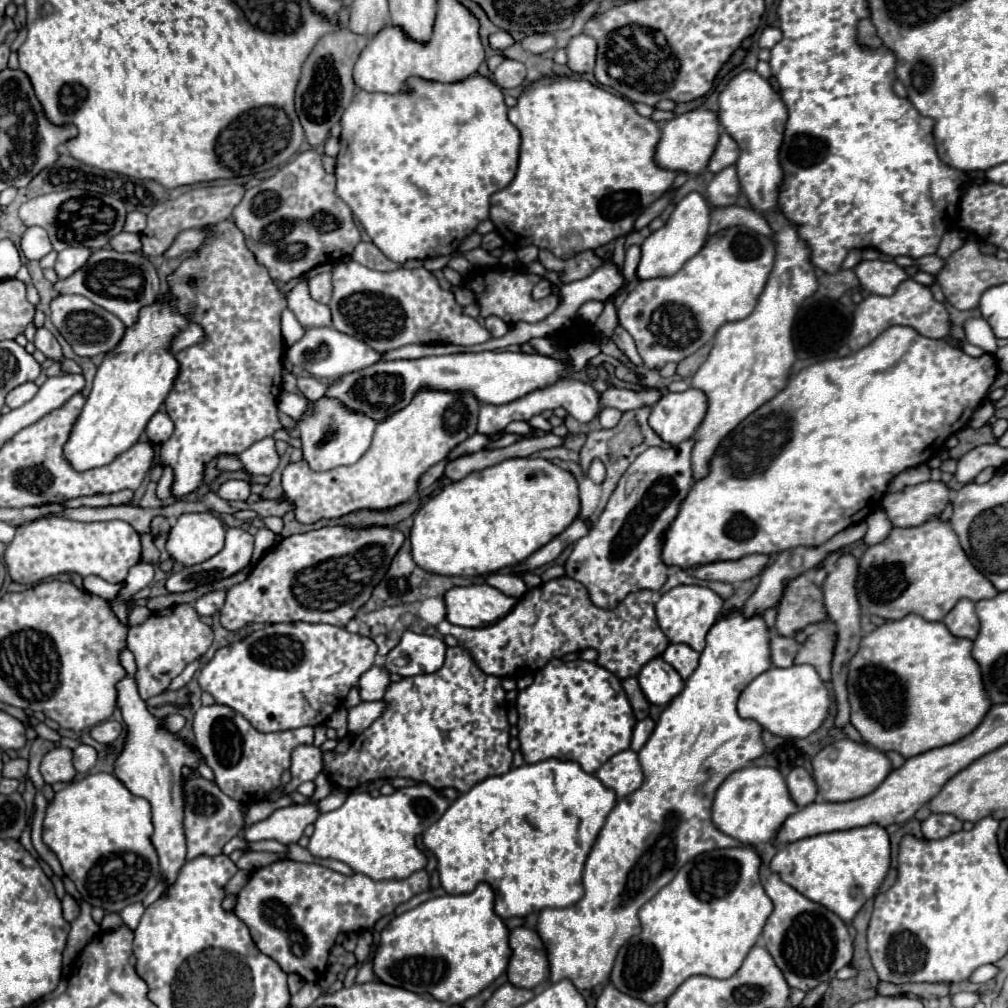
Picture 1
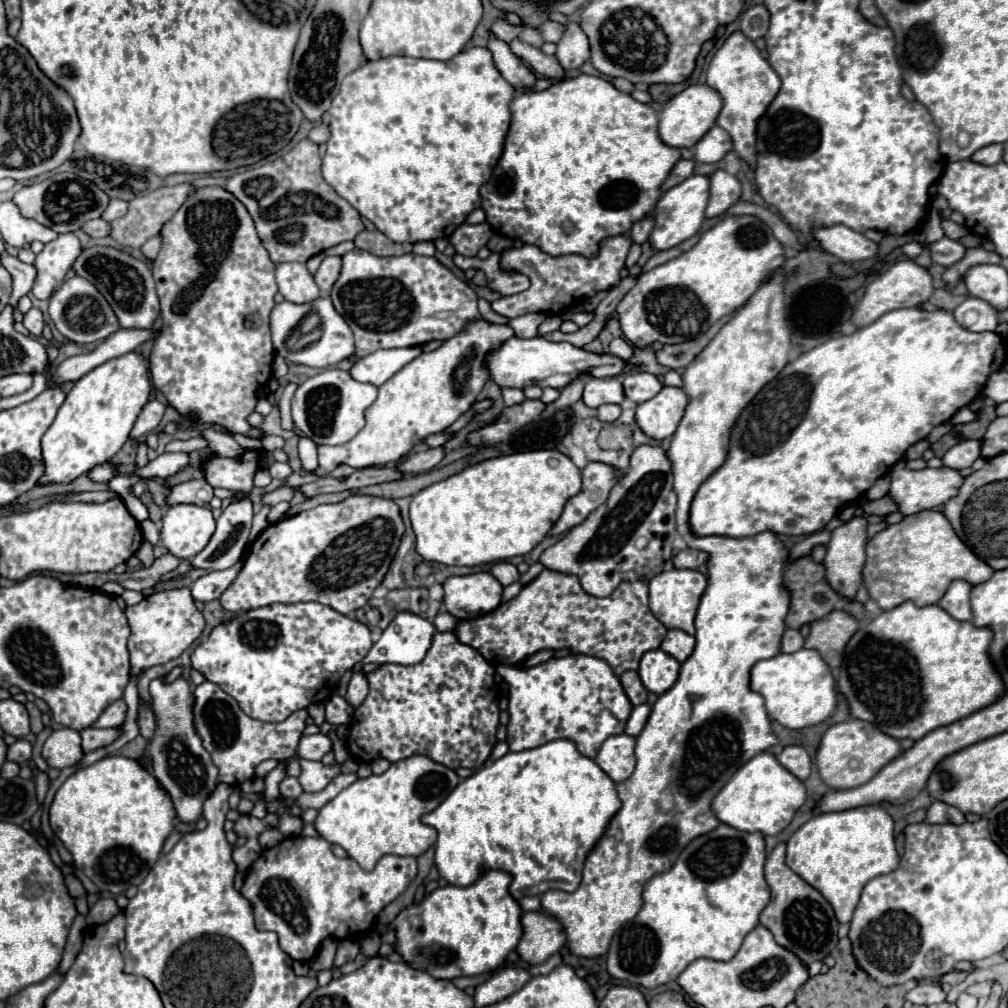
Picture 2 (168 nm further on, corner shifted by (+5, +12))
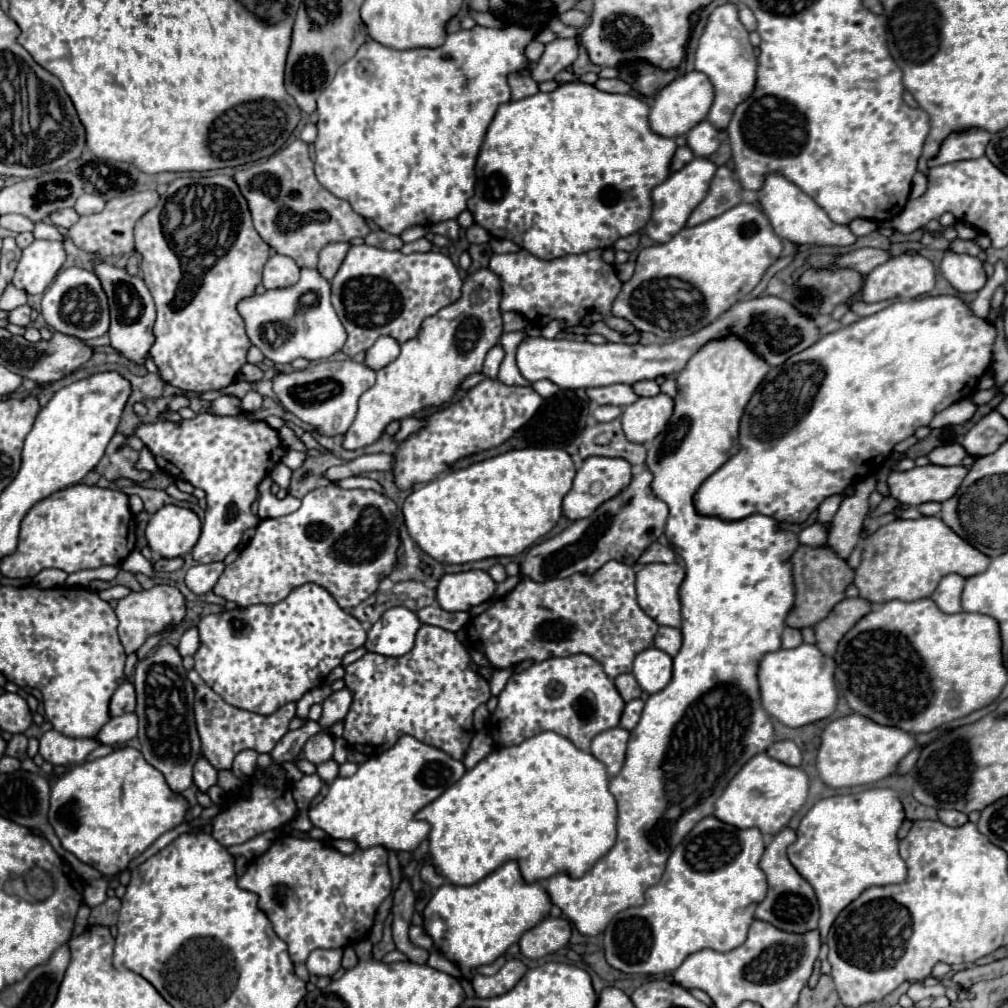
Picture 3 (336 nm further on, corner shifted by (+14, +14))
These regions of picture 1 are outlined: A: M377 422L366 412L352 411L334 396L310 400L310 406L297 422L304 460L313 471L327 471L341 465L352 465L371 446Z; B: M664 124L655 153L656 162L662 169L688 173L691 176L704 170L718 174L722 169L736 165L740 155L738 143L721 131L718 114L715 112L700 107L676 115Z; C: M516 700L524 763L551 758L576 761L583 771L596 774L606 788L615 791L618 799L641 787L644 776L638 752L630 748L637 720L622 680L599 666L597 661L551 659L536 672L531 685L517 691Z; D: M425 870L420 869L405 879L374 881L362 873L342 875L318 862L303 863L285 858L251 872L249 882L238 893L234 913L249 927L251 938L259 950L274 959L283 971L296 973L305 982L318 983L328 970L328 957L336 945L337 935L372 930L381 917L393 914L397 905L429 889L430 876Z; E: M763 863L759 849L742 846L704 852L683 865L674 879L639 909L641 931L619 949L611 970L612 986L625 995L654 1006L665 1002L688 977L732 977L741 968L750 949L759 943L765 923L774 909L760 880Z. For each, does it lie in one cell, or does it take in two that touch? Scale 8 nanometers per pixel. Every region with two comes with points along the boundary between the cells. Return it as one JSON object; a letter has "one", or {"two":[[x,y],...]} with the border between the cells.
{"A":"one","B":{"two":[[721,131],[715,148],[707,160],[706,169]]},"C":{"two":[[629,748],[615,752],[596,773]]},"D":"one","E":"one"}

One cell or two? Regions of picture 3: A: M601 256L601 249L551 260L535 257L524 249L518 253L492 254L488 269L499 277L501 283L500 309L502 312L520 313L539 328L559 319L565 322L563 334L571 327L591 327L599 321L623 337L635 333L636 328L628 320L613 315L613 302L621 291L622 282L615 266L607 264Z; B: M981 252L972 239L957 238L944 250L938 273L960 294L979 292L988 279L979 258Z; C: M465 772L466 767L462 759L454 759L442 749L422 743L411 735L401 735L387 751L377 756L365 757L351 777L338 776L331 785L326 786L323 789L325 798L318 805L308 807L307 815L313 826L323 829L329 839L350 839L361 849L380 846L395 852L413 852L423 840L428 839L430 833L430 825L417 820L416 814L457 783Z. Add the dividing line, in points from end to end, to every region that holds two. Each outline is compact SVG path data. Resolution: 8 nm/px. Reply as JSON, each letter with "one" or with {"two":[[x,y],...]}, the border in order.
{"A":"one","B":{"two":[[948,249],[963,253],[978,257]]},"C":"one"}

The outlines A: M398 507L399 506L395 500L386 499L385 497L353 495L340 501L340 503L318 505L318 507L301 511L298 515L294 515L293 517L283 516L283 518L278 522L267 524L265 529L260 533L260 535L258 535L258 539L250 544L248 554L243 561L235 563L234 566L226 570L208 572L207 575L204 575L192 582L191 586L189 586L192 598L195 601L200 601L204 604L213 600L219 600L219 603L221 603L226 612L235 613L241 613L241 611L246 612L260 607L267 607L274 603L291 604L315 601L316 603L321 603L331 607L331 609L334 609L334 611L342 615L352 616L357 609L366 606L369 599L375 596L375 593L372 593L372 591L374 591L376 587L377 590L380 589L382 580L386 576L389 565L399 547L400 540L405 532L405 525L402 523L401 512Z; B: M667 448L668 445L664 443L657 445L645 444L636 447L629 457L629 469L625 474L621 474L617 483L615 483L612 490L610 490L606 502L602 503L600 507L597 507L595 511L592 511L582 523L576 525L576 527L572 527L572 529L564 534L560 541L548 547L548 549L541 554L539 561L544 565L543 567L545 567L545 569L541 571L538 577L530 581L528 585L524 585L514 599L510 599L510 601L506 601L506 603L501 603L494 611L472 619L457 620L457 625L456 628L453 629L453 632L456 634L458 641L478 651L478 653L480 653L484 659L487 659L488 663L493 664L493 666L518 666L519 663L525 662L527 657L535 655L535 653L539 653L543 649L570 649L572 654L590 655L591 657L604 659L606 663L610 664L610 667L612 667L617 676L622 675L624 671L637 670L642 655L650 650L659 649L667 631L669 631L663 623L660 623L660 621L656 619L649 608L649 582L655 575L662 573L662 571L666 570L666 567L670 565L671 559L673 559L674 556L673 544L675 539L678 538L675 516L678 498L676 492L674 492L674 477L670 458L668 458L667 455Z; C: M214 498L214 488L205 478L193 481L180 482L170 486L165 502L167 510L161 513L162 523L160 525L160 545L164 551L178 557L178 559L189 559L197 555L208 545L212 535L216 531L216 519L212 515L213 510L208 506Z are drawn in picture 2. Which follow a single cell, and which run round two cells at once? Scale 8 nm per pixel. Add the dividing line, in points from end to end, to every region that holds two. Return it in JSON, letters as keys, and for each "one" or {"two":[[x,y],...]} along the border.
{"A":{"two":[[242,561],[240,570],[233,581],[221,593],[219,599]]},"B":{"two":[[545,568],[572,574],[589,594],[598,597],[610,594],[624,580],[648,582]]},"C":{"two":[[167,506],[175,503],[192,503],[207,506]]}}

